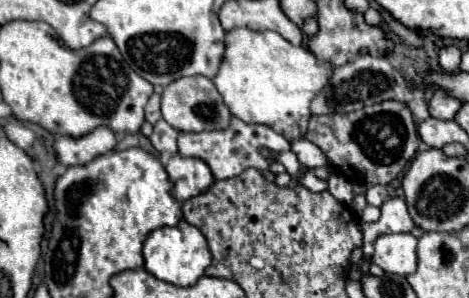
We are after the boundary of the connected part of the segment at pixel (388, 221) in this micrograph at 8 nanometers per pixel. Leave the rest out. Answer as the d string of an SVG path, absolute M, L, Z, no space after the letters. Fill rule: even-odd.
M399 197L395 199L387 199L381 205L381 219L377 223L363 223L363 259L359 263L355 263L349 273L349 279L353 281L361 281L361 263L372 257L374 253L374 242L379 235L387 235L387 233L409 233L415 227L413 219L409 217L407 211L407 203Z

